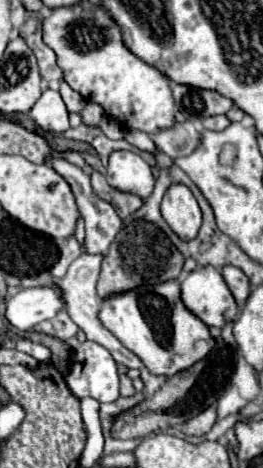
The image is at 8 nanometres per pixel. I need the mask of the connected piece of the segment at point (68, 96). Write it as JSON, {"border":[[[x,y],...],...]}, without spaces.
{"border":[[[66,81],[60,83],[60,95],[62,95],[68,111],[72,111],[72,113],[80,113],[86,105],[86,99],[78,91],[74,91]]]}

